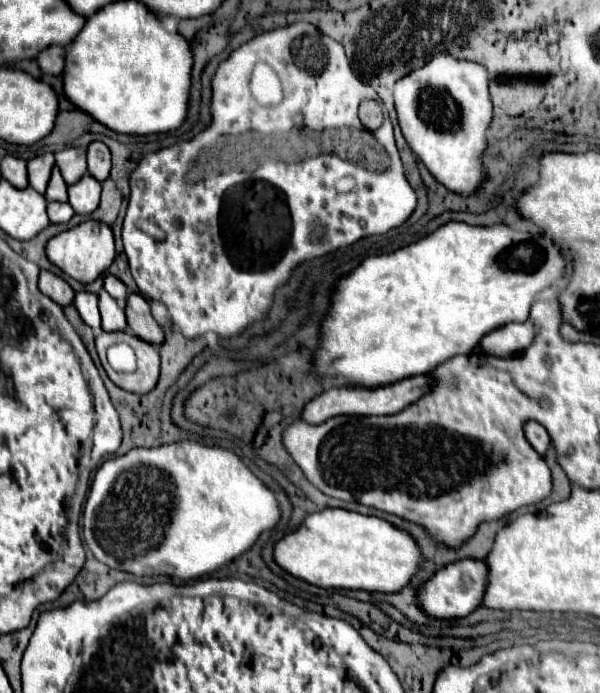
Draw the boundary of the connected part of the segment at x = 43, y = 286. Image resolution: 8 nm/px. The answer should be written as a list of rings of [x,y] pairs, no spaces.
[[[42,271],[42,273],[40,273],[38,289],[40,289],[44,295],[48,295],[50,299],[54,299],[56,303],[60,303],[62,307],[68,305],[68,303],[72,303],[72,299],[74,299],[72,287],[70,287],[62,277],[58,277],[58,275],[50,273],[50,271]]]

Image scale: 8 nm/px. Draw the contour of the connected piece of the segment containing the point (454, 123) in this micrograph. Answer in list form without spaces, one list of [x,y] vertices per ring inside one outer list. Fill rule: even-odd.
[[[438,55],[436,59],[426,63],[426,67],[412,71],[410,75],[402,77],[396,83],[394,101],[404,139],[408,141],[410,149],[420,157],[420,161],[426,165],[426,169],[450,191],[460,195],[474,195],[484,185],[486,179],[484,175],[486,173],[484,151],[488,147],[486,133],[494,117],[486,69],[472,61],[458,61],[452,55]]]

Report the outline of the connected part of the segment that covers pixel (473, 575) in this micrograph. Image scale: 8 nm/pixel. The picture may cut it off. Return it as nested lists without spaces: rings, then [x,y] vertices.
[[[484,559],[454,561],[446,567],[442,567],[440,571],[436,571],[436,575],[420,587],[418,603],[432,617],[440,617],[440,619],[466,617],[482,605],[486,585],[488,585],[488,575],[490,575],[490,571],[488,571],[488,565]]]

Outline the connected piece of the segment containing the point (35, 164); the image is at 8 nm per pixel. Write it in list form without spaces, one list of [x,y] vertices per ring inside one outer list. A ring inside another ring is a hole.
[[[44,153],[28,161],[28,181],[30,187],[34,187],[38,193],[46,191],[46,183],[50,181],[50,173],[54,167],[54,155]]]

